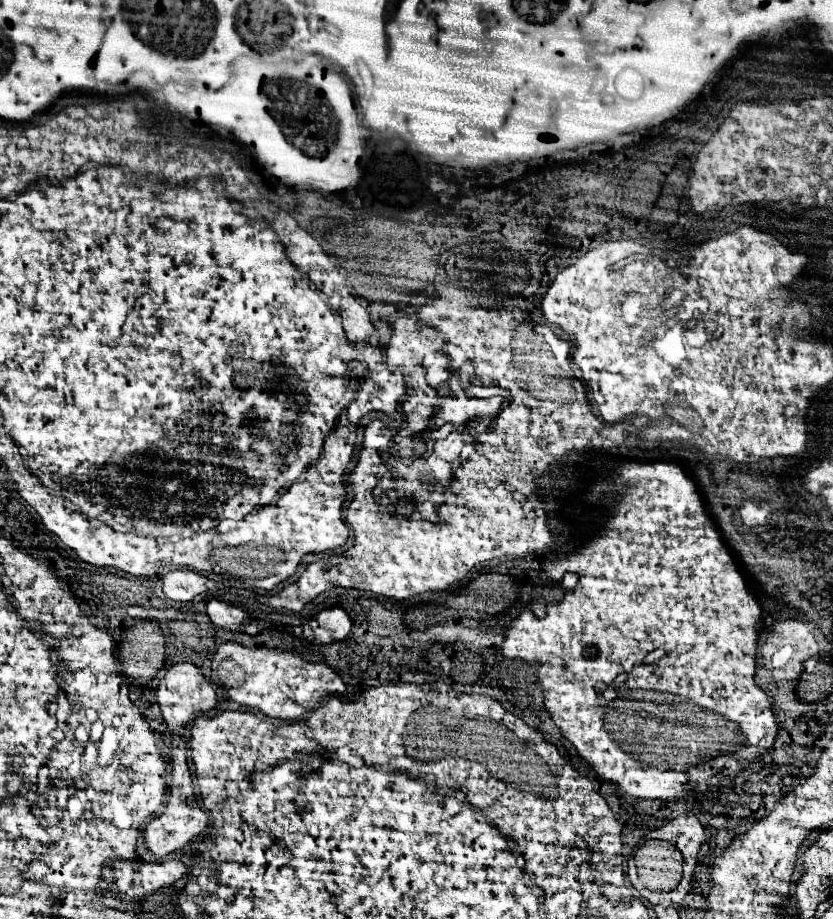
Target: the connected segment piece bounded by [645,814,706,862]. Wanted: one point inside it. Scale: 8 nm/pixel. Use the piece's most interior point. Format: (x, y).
(686, 833)

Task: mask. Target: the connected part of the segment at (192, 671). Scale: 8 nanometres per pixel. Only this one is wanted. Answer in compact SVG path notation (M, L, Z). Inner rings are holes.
M190 662L170 666L166 670L166 674L162 676L162 680L158 682L156 696L158 696L158 706L162 710L162 718L168 724L170 732L178 732L182 726L190 724L196 718L196 714L216 708L216 692L212 688L212 684Z

